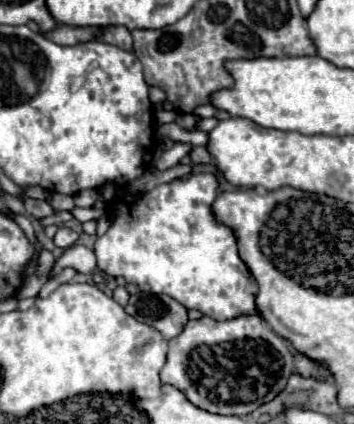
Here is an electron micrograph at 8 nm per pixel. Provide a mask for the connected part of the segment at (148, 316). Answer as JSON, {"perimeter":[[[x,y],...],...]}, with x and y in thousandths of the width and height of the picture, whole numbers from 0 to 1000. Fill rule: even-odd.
{"perimeter":[[[412,689],[373,693],[350,731],[390,759],[441,774],[469,802],[503,792],[503,783],[514,783],[531,755],[525,726],[503,717],[492,703]]]}

